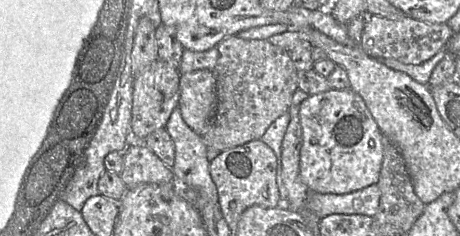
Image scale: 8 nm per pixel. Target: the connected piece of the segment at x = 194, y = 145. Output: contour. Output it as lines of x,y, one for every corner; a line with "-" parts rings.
179,106
171,113
165,129
175,149
172,172
177,182
196,189
211,203
218,203
218,195
209,171
207,147
200,135
183,120

